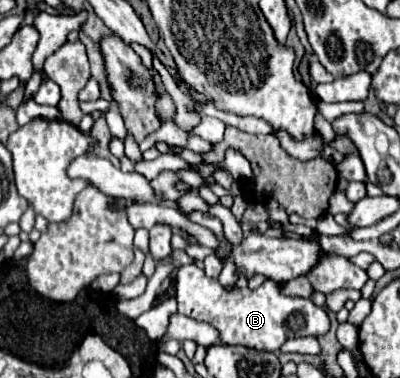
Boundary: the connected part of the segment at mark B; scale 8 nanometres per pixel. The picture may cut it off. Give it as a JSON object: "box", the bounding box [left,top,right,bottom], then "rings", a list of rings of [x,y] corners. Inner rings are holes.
{"box":[175,266,329,352],"rings":[[[181,266],[175,276],[179,314],[211,324],[223,344],[243,344],[247,348],[277,352],[285,340],[299,336],[321,336],[329,330],[329,318],[323,308],[303,298],[281,296],[277,282],[263,282],[259,288],[227,288],[217,278],[209,278],[205,270]]]}

